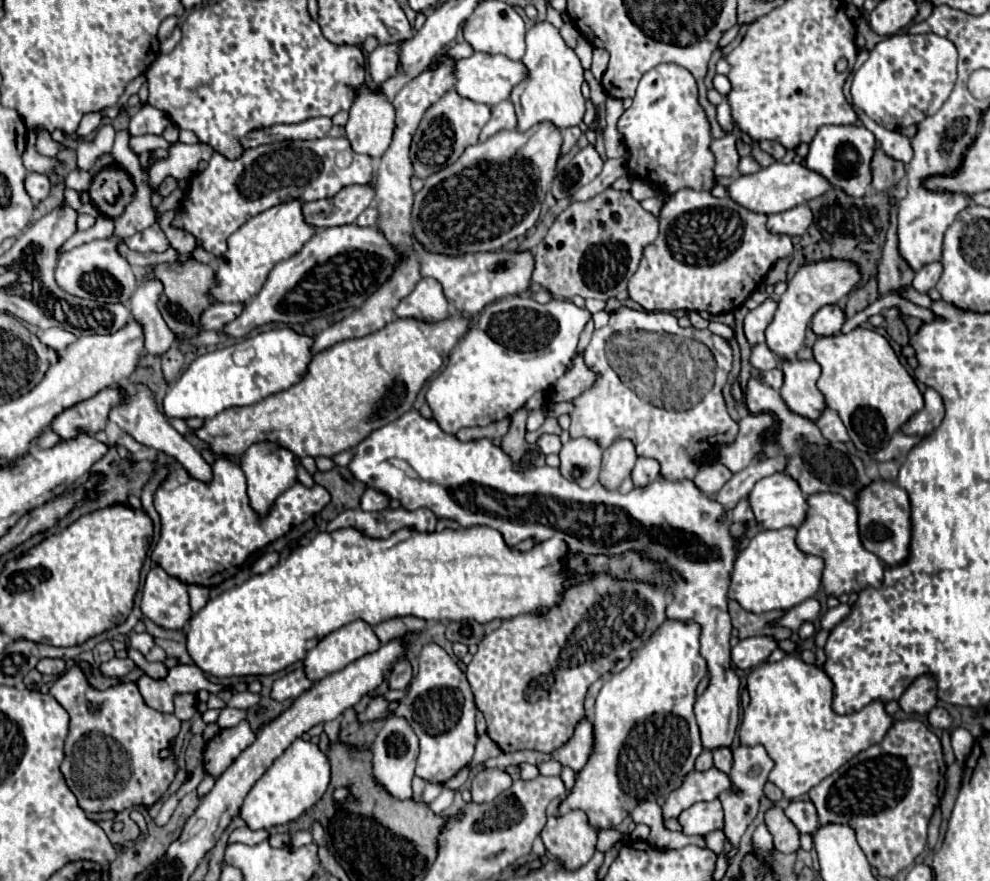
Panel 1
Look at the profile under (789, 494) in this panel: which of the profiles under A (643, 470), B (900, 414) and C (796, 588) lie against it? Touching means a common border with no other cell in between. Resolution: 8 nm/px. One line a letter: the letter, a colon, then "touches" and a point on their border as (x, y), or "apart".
A: apart
B: apart
C: touches (777, 528)

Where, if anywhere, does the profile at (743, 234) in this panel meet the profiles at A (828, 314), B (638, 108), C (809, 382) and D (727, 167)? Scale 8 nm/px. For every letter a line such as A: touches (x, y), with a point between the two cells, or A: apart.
A: apart
B: touches (689, 188)
C: apart
D: apart

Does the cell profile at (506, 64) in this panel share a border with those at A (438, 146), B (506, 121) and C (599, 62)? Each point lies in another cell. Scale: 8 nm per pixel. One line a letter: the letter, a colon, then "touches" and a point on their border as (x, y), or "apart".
A: touches (470, 99)
B: touches (499, 102)
C: apart

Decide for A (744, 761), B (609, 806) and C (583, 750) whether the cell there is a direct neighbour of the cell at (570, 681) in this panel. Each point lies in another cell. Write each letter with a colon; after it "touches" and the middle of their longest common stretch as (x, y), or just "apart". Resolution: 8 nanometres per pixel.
A: apart
B: touches (651, 636)
C: touches (570, 735)

